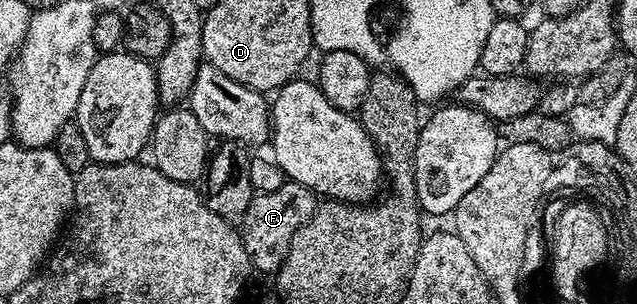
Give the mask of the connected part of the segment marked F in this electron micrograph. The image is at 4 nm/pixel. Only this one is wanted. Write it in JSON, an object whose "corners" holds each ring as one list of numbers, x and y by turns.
{"corners":[[286,180,283,188,275,188,275,192,266,194,254,193,245,217,239,223,241,242,249,257,254,271,272,275,280,270,287,252,291,248,291,240,307,220,315,213,319,205,318,195,308,190,303,184]]}

